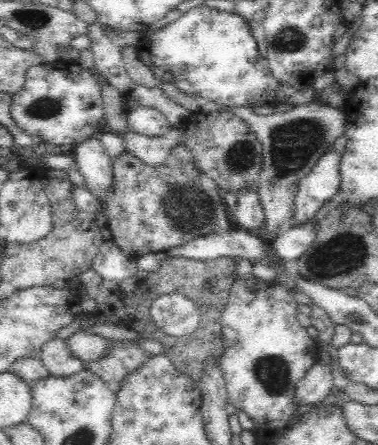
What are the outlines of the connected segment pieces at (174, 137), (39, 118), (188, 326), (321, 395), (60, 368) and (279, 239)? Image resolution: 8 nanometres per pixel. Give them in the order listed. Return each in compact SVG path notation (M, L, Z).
M169 128L160 136L127 131L122 137L128 153L151 165L160 164L170 154L173 146L183 142L181 131L174 128Z
M38 64L28 68L24 86L13 96L10 114L26 134L40 135L53 146L71 149L106 128L104 110L102 89L91 69L74 74L70 70L54 70Z
M182 293L159 296L151 304L151 318L159 329L172 339L184 338L199 328L199 306Z
M314 364L296 386L296 401L298 404L318 404L328 399L333 388L332 368Z
M60 339L44 344L36 357L41 360L50 377L70 377L84 368L83 362L69 351L66 341Z
M311 221L294 226L284 234L269 239L270 248L274 249L276 255L282 260L298 260L300 256L311 247L314 242L315 228Z

